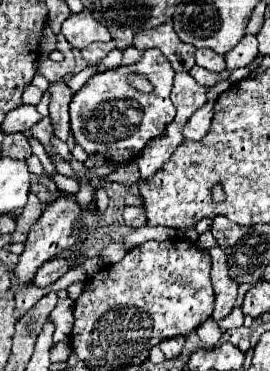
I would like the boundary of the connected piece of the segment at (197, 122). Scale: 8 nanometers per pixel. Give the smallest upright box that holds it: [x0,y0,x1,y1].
[183,102,215,140]

